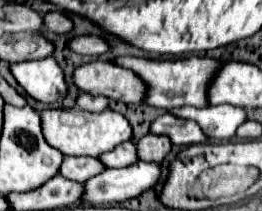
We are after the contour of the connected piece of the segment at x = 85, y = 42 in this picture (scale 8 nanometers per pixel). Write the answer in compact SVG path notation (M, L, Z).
M79 35L67 41L67 47L79 55L103 55L109 51L109 45L97 35Z

